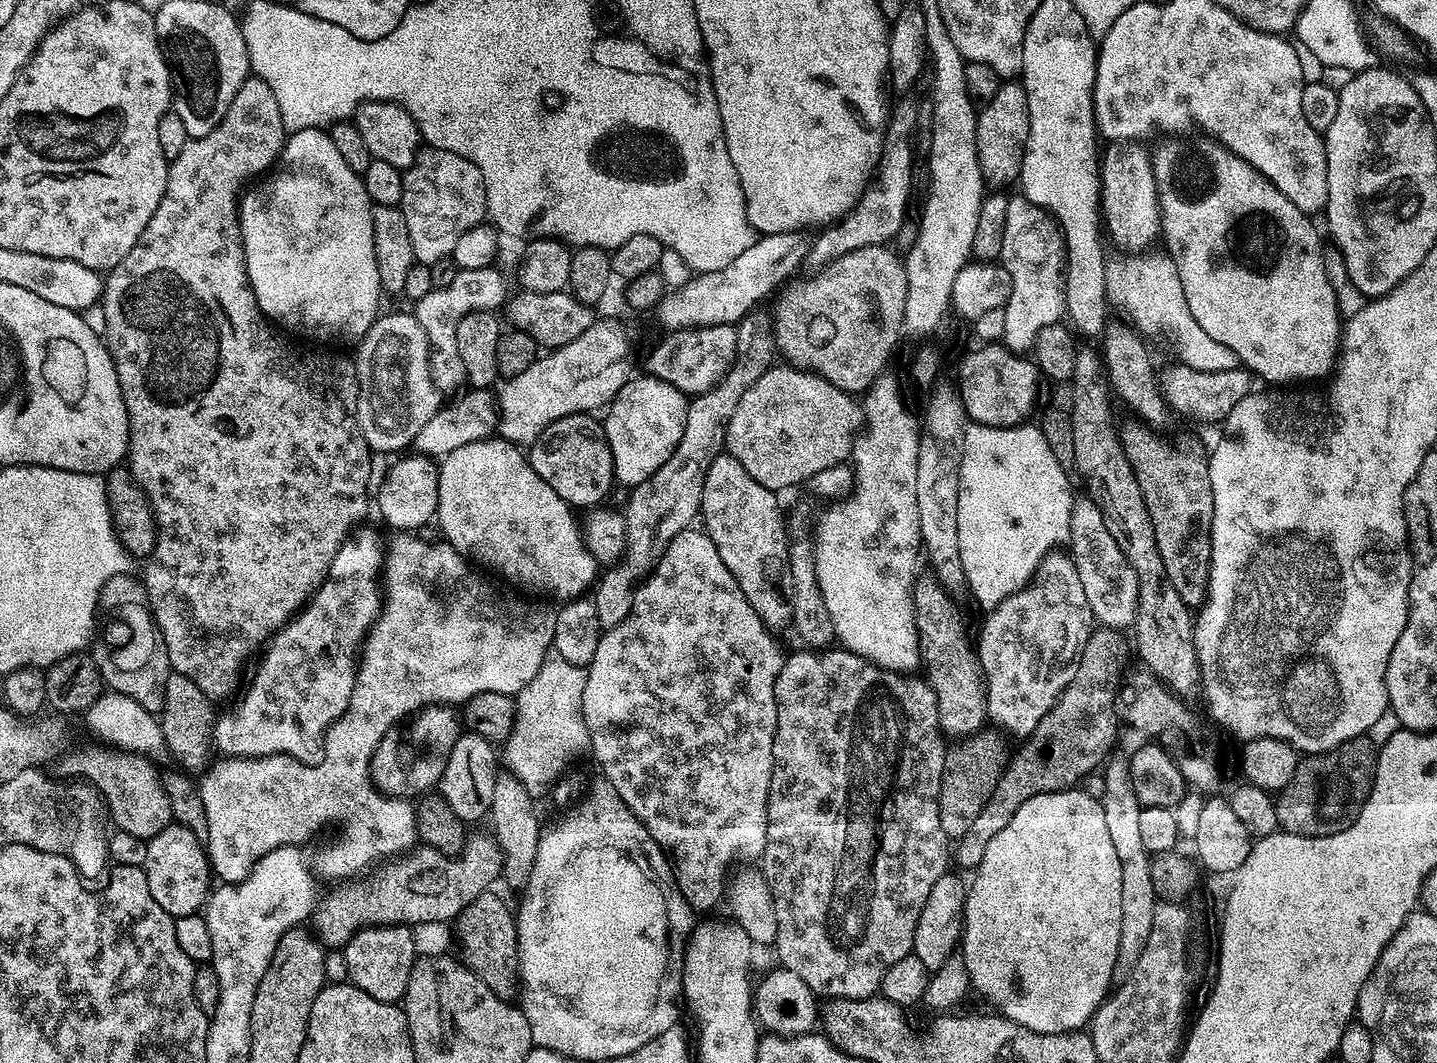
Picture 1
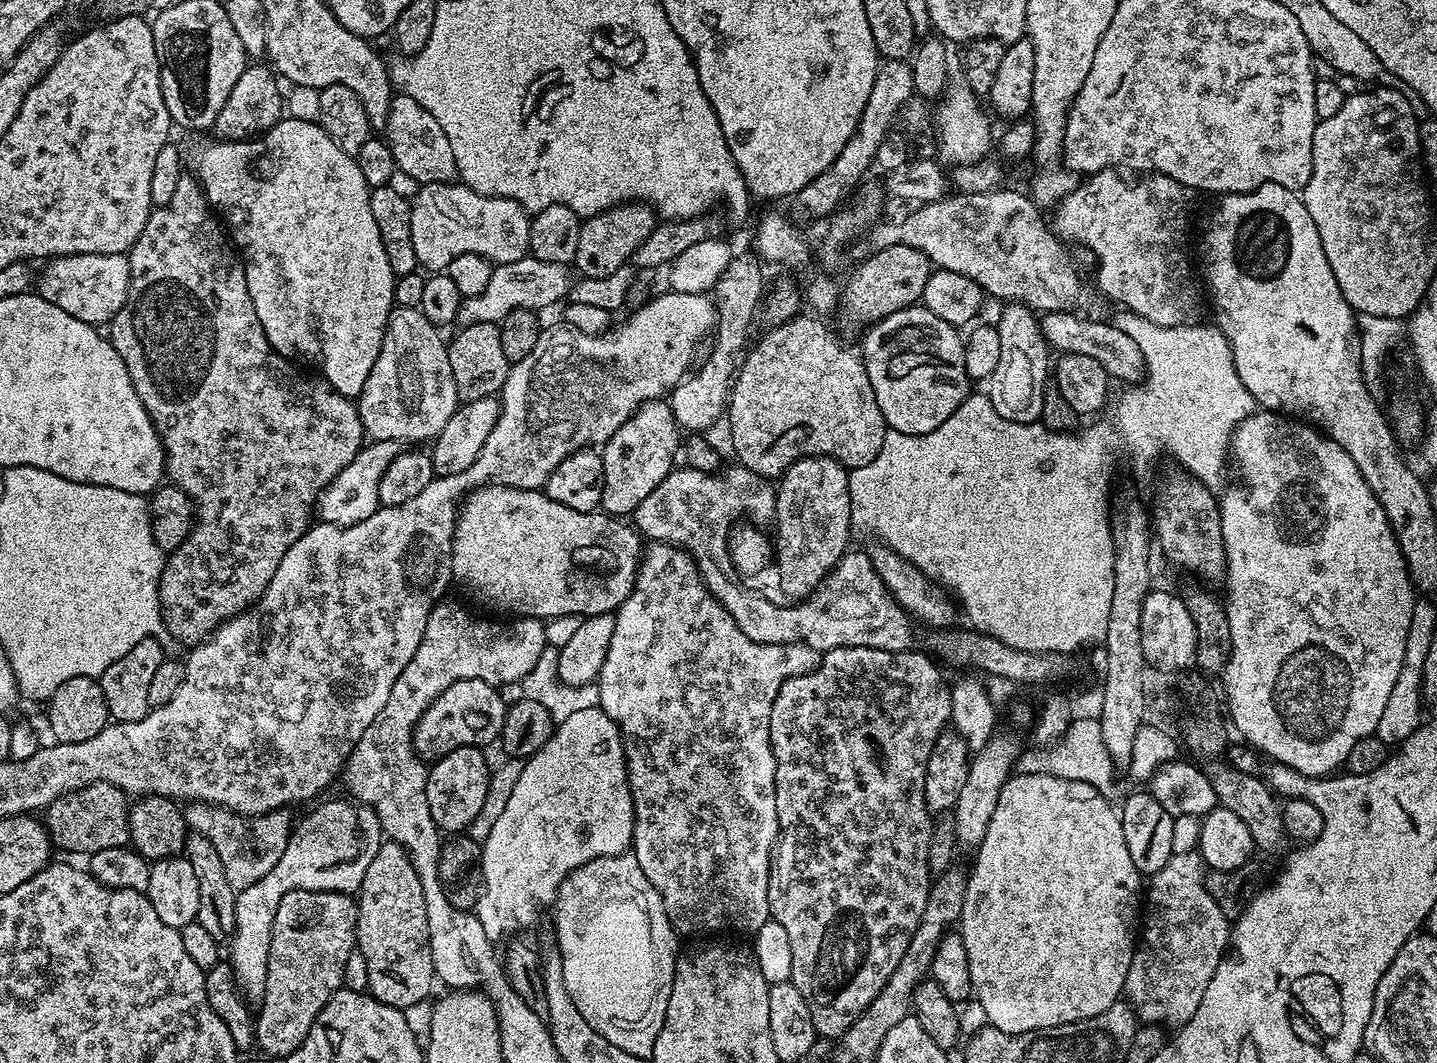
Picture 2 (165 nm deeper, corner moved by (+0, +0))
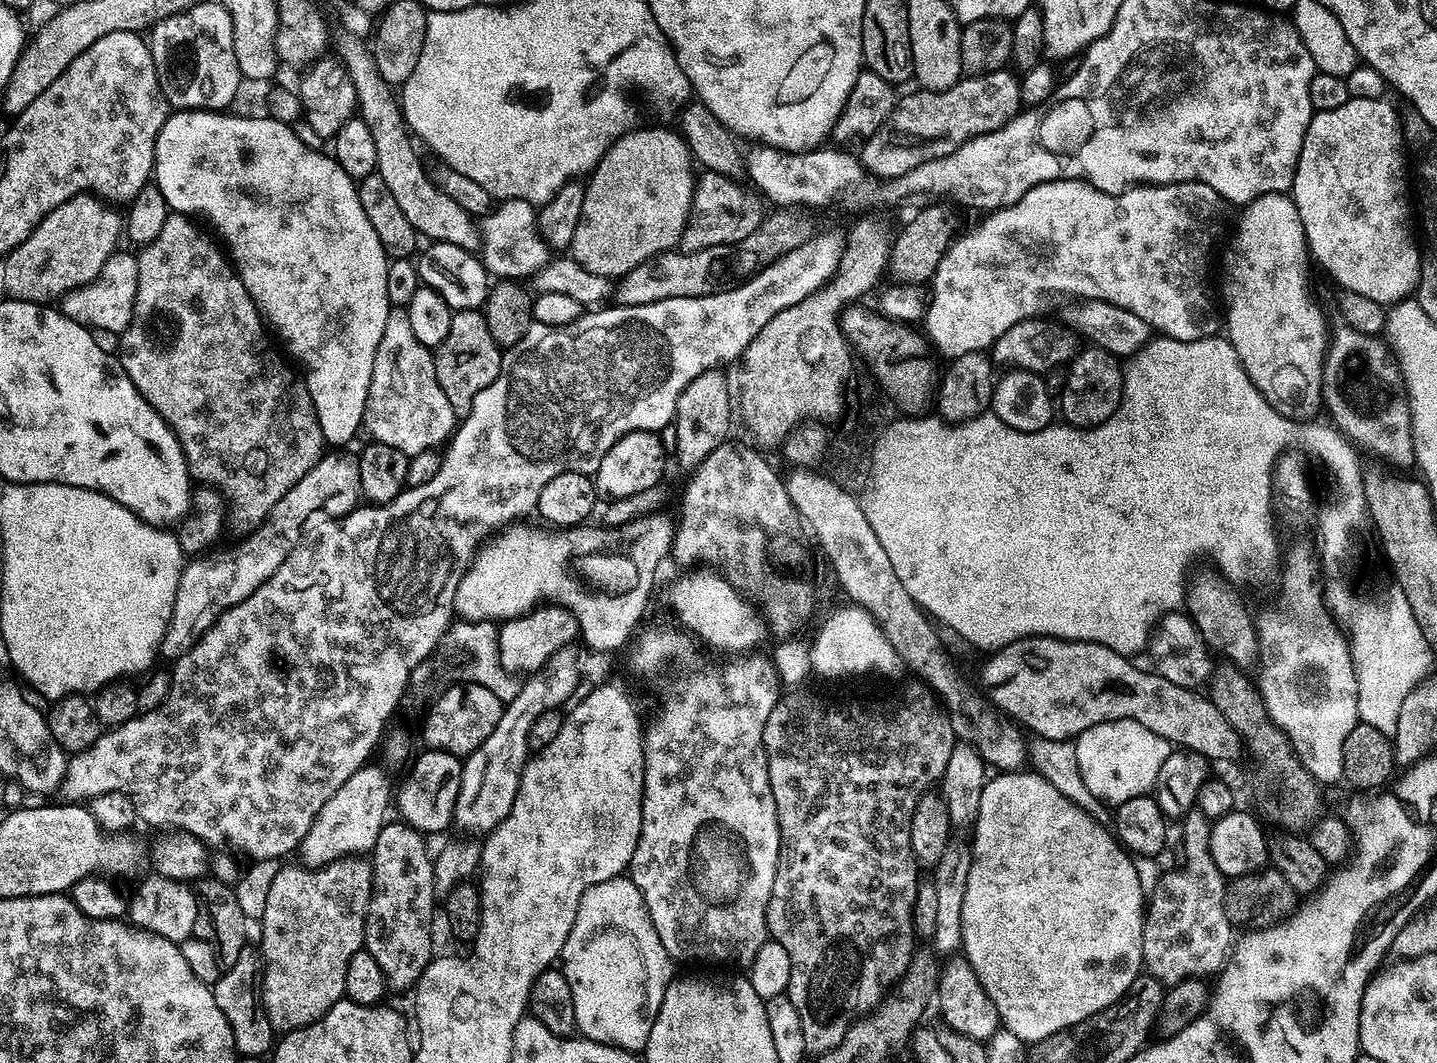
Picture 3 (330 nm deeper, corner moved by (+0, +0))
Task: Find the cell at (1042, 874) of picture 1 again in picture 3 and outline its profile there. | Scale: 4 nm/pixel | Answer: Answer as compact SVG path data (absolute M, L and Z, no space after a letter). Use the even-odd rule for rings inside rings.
M1017 770L996 774L996 777L992 776L985 783L971 836L972 865L970 878L966 878L966 899L962 902L962 955L970 962L970 966L974 966L978 982L982 982L986 994L990 994L990 1002L994 1002L998 1010L1001 1025L1022 1041L1044 1042L1049 1036L1072 1028L1127 996L1132 983L1141 976L1144 968L1142 938L1146 894L1138 880L1133 857L1125 851L1113 833L1086 815L1070 798L1060 794L1042 775L1030 770Z

